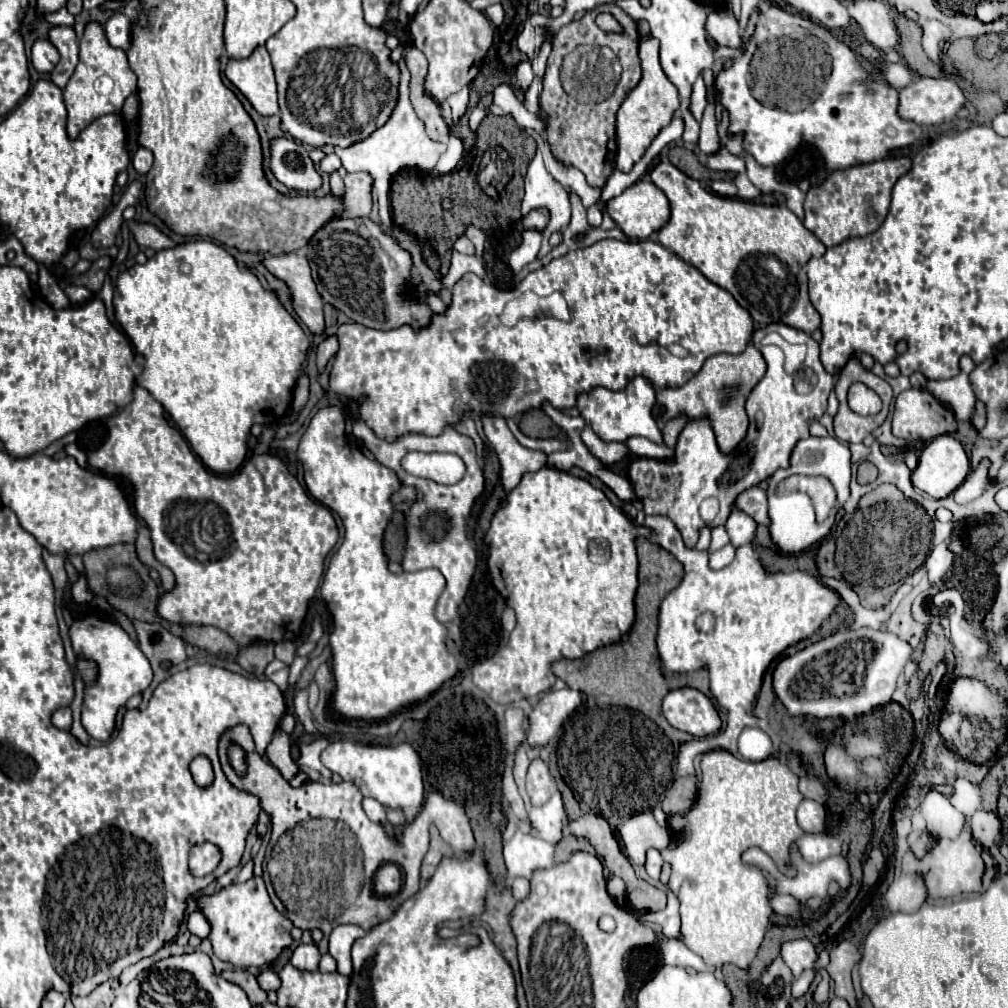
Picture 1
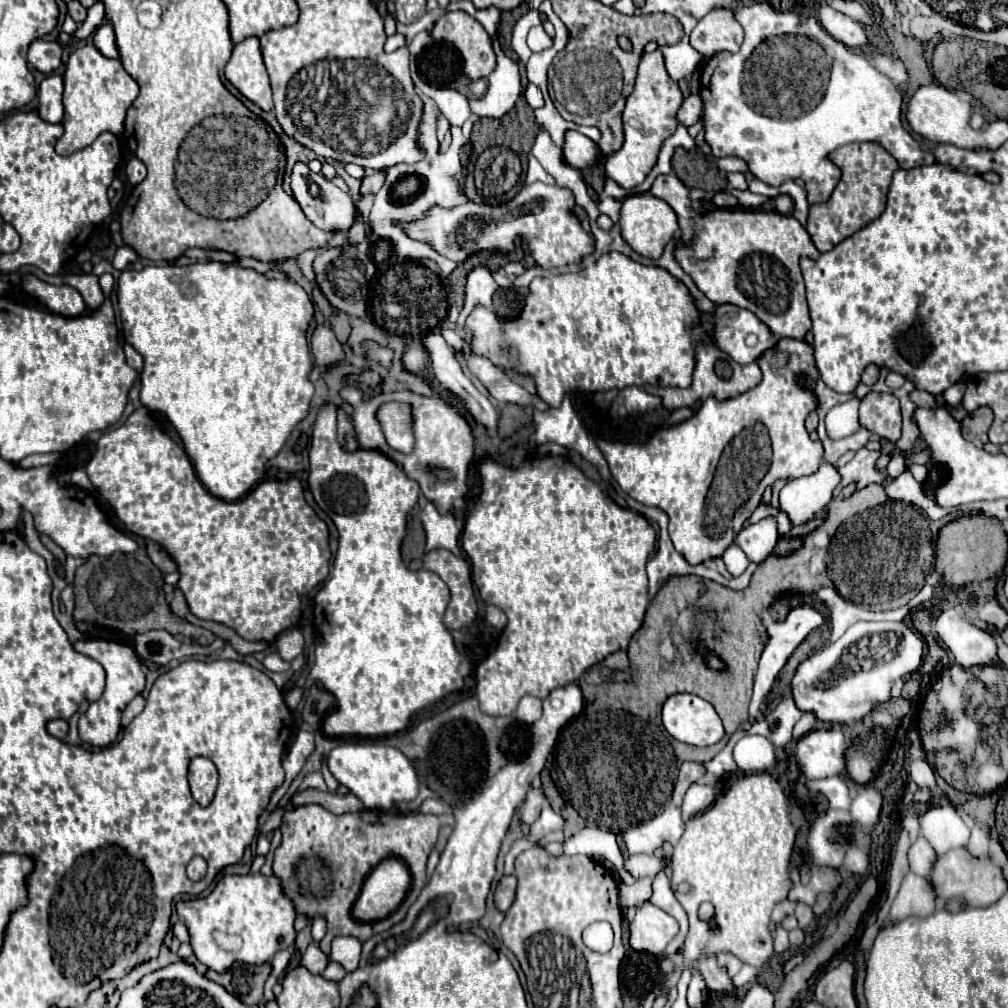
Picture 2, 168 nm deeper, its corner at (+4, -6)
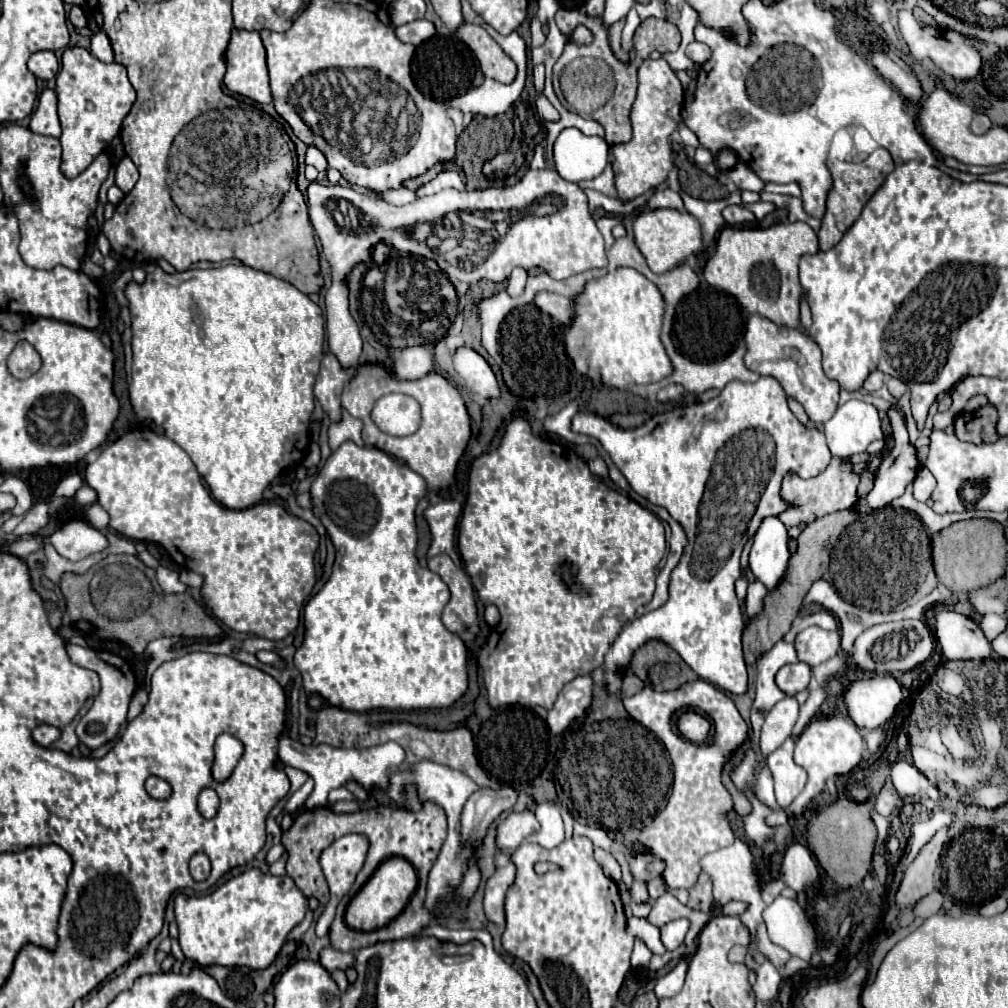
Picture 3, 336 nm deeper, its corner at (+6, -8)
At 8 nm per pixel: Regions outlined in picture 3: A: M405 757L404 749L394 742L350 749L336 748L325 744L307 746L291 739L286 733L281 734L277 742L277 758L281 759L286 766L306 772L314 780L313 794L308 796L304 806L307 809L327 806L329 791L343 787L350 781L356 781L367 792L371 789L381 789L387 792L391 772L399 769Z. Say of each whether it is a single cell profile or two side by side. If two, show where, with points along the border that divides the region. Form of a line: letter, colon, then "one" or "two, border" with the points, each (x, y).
A: one

